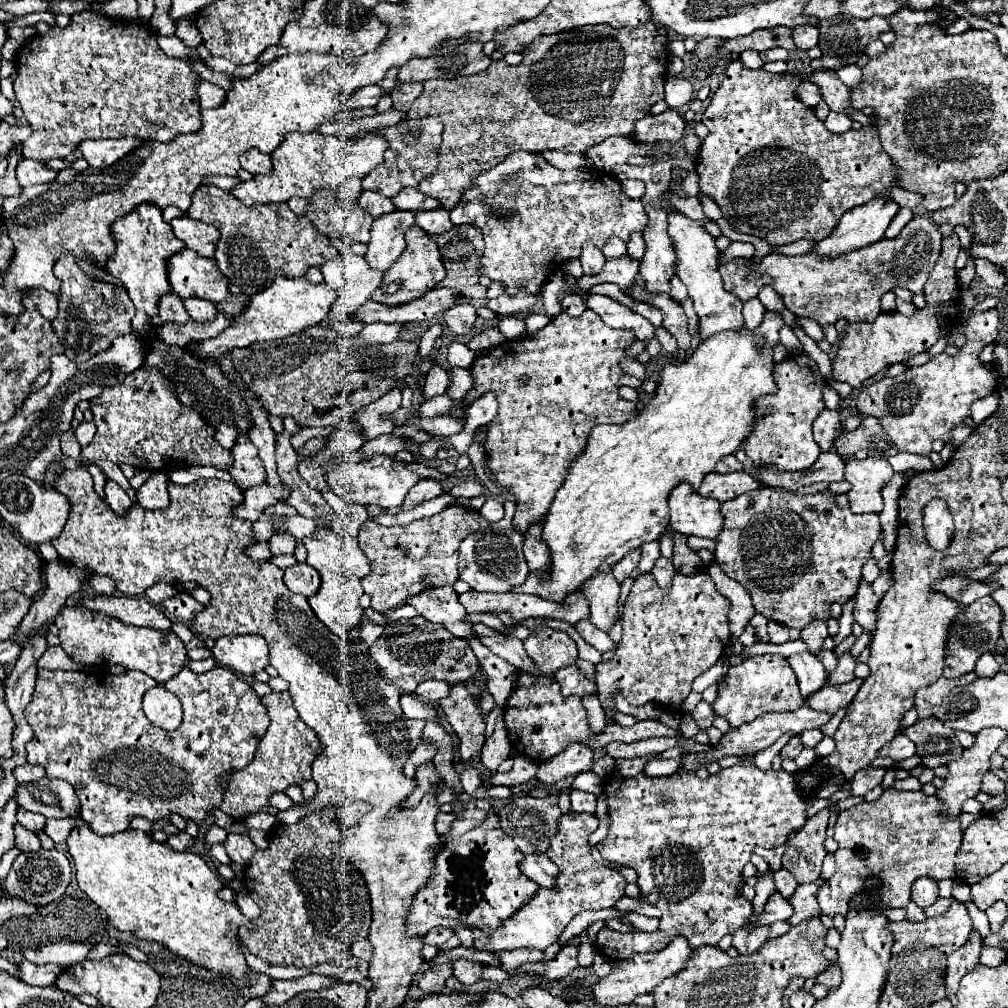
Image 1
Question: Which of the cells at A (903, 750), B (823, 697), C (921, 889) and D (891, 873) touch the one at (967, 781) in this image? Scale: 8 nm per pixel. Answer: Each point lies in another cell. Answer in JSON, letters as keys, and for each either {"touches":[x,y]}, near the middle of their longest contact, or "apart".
{"A":"apart","B":"apart","C":"apart","D":{"touches":[942,810]}}

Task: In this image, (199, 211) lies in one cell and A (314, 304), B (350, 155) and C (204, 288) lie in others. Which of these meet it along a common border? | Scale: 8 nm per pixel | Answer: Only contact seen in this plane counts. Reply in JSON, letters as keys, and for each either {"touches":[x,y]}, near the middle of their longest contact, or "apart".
{"A":{"touches":[274,282]},"B":{"touches":[256,202]},"C":{"touches":[220,270]}}

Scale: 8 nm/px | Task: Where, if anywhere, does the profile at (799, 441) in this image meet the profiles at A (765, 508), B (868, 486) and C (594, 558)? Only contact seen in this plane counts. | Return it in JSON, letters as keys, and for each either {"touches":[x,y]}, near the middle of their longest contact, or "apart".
{"A":"apart","B":"apart","C":{"touches":[760,398]}}

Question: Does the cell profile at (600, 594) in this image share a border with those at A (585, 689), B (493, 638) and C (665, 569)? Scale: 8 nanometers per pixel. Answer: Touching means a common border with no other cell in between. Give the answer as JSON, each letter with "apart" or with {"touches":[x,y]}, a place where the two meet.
{"A":"apart","B":"apart","C":"apart"}

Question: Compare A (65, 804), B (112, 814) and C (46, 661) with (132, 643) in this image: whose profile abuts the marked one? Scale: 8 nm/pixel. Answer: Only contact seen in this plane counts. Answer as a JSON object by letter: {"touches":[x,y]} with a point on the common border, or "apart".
{"A":"apart","B":{"touches":[145,674]},"C":{"touches":[66,654]}}

